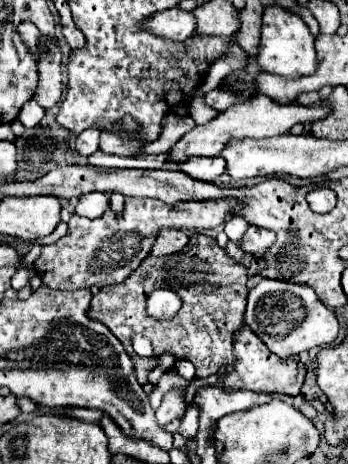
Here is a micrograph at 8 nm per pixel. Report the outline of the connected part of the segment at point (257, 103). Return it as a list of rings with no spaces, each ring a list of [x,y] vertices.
[[[256,95],[250,101],[230,107],[224,113],[220,113],[216,119],[212,119],[206,125],[196,125],[192,131],[188,131],[182,139],[178,139],[170,151],[168,157],[172,161],[172,169],[178,169],[184,161],[192,159],[192,157],[202,157],[202,155],[218,155],[222,151],[222,147],[230,141],[230,139],[242,139],[242,137],[274,137],[274,135],[282,135],[288,133],[296,123],[312,123],[318,119],[324,119],[330,113],[328,105],[298,105],[298,103],[290,103],[290,105],[280,105],[276,101],[272,101],[266,95]]]

